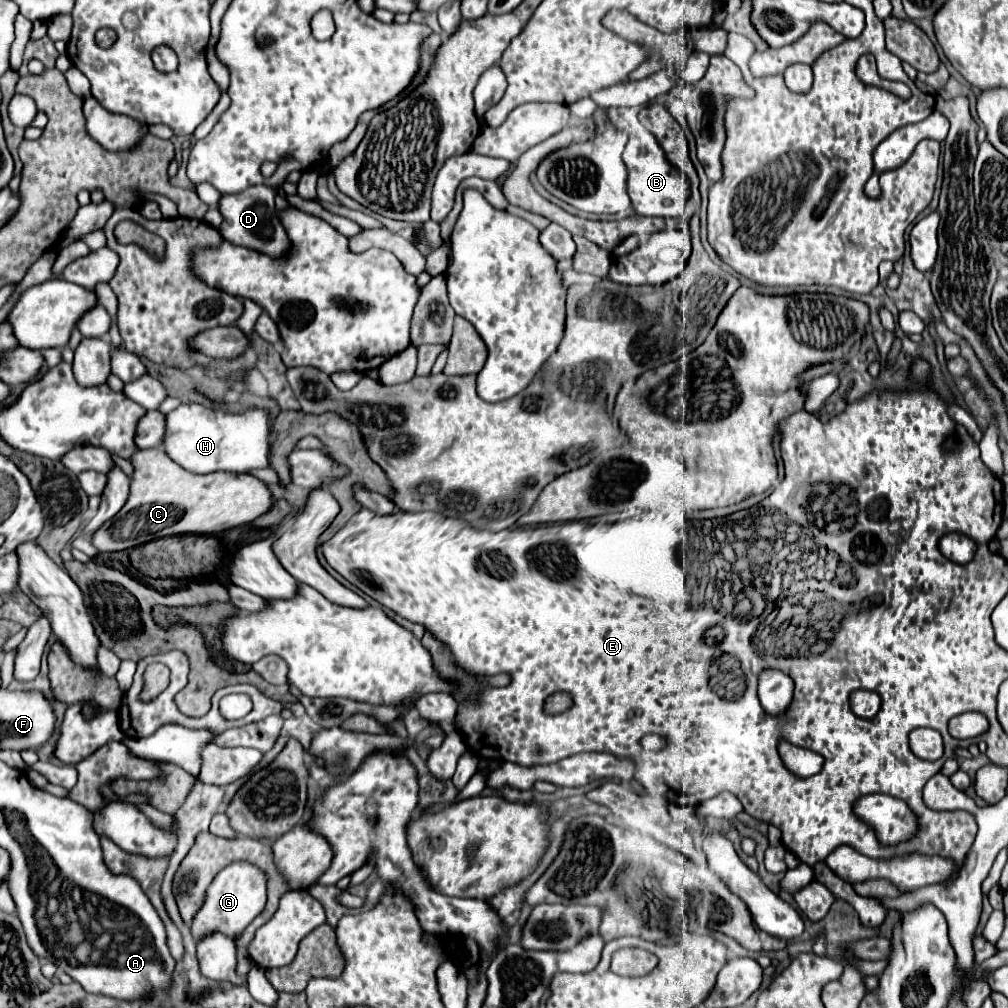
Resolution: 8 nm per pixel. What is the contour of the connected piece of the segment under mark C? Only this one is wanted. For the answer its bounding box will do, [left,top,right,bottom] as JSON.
[89,447,273,551]

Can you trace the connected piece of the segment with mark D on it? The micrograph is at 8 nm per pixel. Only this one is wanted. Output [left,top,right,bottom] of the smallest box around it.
[219,185,289,257]

